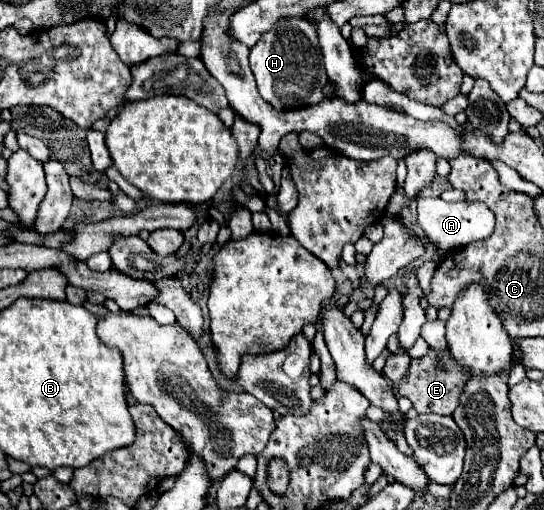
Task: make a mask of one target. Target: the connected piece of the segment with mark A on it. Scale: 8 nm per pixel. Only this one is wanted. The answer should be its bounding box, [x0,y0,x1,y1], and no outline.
[420,198,494,252]

